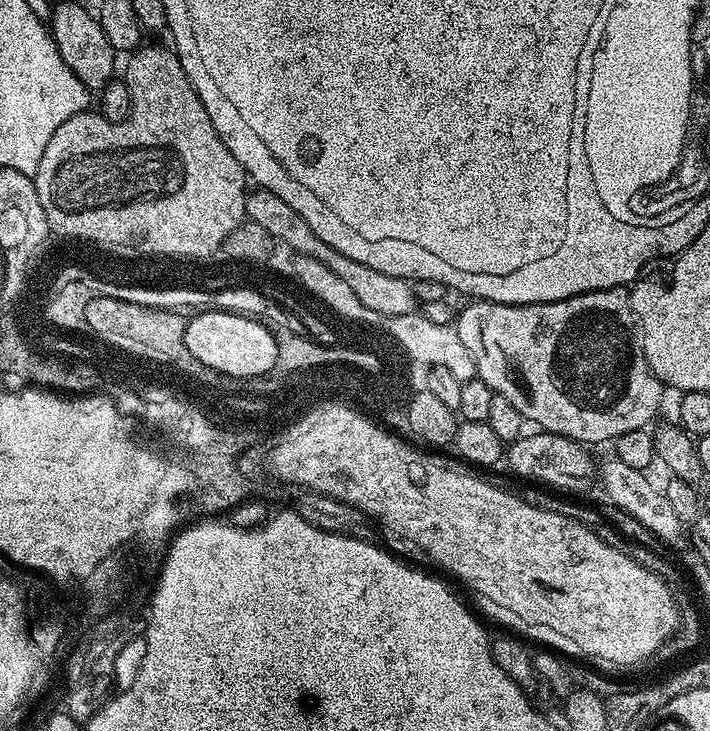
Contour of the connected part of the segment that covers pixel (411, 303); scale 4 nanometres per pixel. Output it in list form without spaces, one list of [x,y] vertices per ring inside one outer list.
[[[261,188],[254,191],[248,195],[245,217],[251,223],[262,226],[272,236],[273,241],[282,242],[295,255],[312,257],[316,261],[322,262],[336,276],[350,281],[360,302],[363,302],[371,310],[383,311],[390,315],[408,315],[417,311],[418,301],[409,281],[382,274],[381,271],[364,266],[352,258],[347,258],[344,254],[338,254],[332,246],[327,246],[322,238],[318,238],[314,234],[314,230],[307,225],[306,220],[296,210],[291,209],[286,202],[282,201],[282,198],[279,198],[272,191]]]

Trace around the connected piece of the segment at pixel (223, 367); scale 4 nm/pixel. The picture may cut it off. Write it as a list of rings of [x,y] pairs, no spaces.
[[[200,310],[185,326],[185,344],[198,362],[216,371],[260,376],[271,370],[276,362],[276,340],[273,333],[260,320],[249,315],[225,310]]]

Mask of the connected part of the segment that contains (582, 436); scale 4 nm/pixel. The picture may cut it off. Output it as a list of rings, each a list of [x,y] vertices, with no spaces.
[[[619,287],[607,288],[601,292],[587,292],[581,296],[566,298],[549,304],[496,304],[492,300],[476,300],[475,302],[468,302],[464,309],[462,307],[459,309],[454,327],[458,338],[462,338],[462,346],[466,346],[470,358],[474,358],[478,379],[484,382],[486,386],[493,390],[499,389],[500,368],[520,376],[520,393],[515,393],[514,399],[516,408],[524,415],[525,421],[532,423],[533,420],[536,423],[533,425],[537,429],[553,432],[568,440],[576,440],[585,446],[593,446],[592,444],[604,444],[607,440],[608,443],[614,442],[622,434],[630,434],[630,430],[648,428],[651,425],[651,420],[656,416],[656,411],[660,408],[660,403],[664,400],[665,385],[661,384],[660,379],[650,370],[650,366],[644,357],[644,350],[640,347],[637,333],[630,323],[632,319],[632,301],[629,293],[623,287]]]

